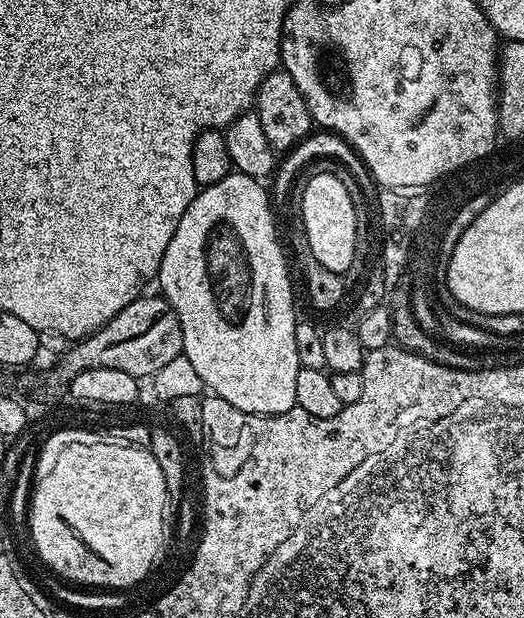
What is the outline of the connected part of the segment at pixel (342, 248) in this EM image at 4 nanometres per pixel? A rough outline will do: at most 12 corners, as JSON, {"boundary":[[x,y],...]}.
{"boundary":[[318,171],[300,217],[312,256],[343,276],[356,251],[356,209]]}

